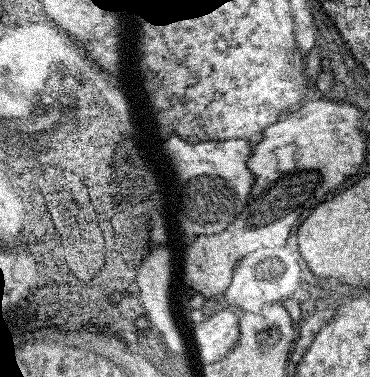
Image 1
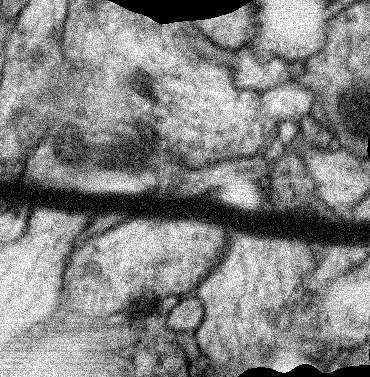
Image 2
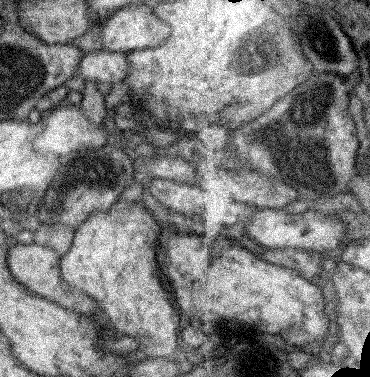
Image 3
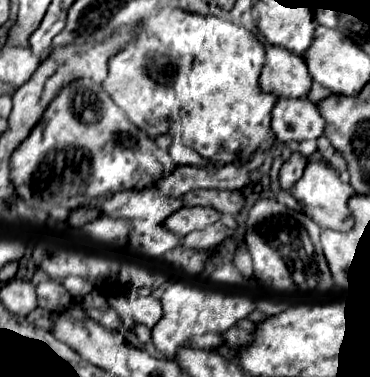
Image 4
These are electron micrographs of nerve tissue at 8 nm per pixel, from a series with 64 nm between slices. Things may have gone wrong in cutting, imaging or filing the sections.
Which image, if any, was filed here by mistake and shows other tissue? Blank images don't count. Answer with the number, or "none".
1

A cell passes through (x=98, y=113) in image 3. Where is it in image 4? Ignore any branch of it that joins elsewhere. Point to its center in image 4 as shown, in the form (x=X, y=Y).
(x=293, y=168)

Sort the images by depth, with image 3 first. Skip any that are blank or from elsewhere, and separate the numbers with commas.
3, 4, 2

